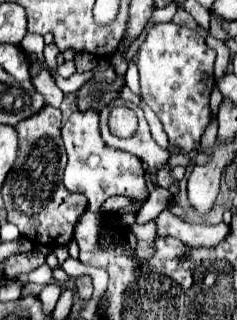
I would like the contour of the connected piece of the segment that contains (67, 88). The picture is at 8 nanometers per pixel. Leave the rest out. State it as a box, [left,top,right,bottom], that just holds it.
[54,70,93,94]

